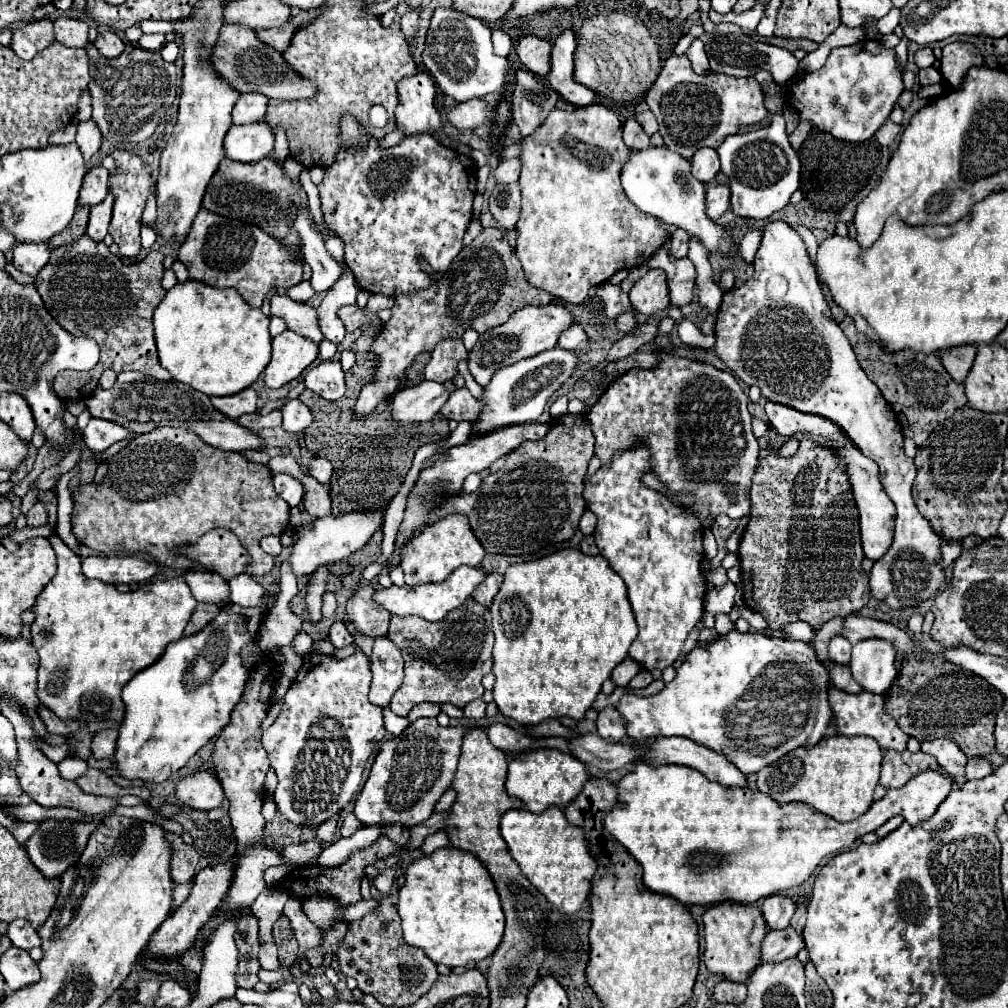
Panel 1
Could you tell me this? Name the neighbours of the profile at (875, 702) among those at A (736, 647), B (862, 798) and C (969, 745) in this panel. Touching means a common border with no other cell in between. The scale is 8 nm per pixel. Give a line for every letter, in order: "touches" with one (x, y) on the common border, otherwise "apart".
A: touches (830, 702)
B: touches (863, 735)
C: touches (893, 719)

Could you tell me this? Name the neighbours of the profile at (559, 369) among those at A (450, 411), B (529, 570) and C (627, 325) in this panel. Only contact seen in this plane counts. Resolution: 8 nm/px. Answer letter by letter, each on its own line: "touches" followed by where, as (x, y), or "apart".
A: touches (481, 411)
B: apart
C: apart

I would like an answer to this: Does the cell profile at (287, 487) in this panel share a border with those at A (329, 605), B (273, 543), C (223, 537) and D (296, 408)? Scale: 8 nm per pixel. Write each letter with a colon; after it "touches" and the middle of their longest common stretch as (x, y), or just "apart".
A: apart
B: apart
C: apart
D: apart

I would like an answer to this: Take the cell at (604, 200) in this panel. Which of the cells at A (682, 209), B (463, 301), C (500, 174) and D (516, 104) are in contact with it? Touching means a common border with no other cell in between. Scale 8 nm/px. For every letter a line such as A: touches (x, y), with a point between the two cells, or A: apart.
A: touches (630, 198)
B: touches (525, 277)
C: touches (520, 168)
D: touches (539, 125)

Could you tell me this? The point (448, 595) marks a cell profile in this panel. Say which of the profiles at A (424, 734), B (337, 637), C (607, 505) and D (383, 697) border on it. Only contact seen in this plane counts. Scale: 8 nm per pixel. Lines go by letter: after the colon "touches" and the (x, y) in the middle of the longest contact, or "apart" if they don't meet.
A: apart
B: apart
C: apart
D: apart

